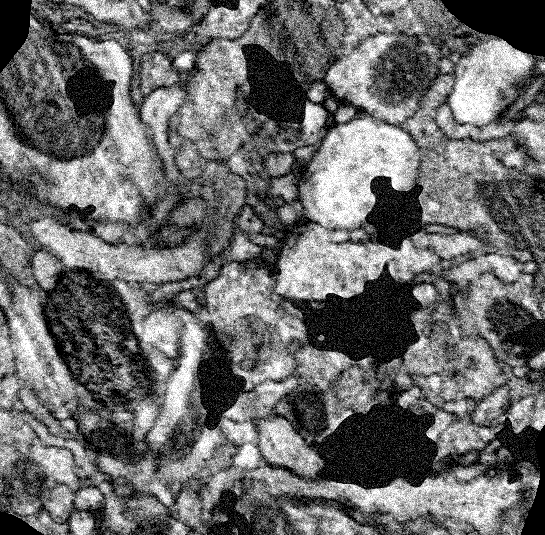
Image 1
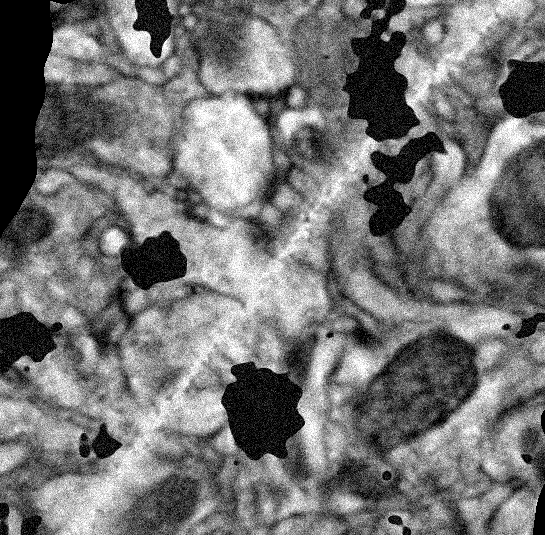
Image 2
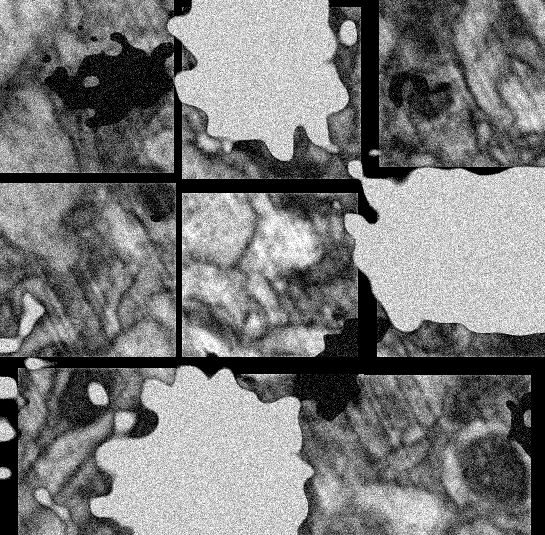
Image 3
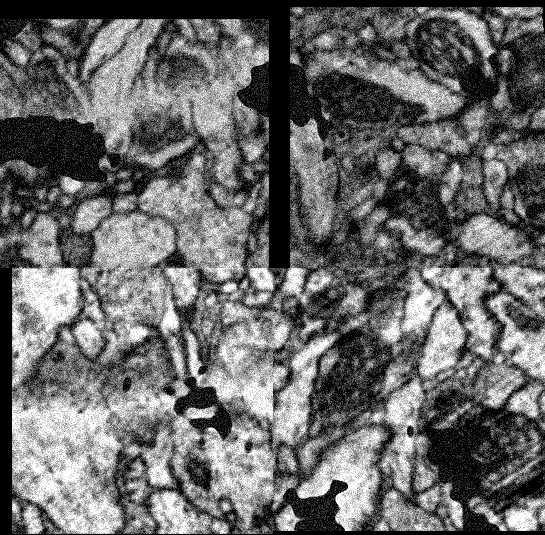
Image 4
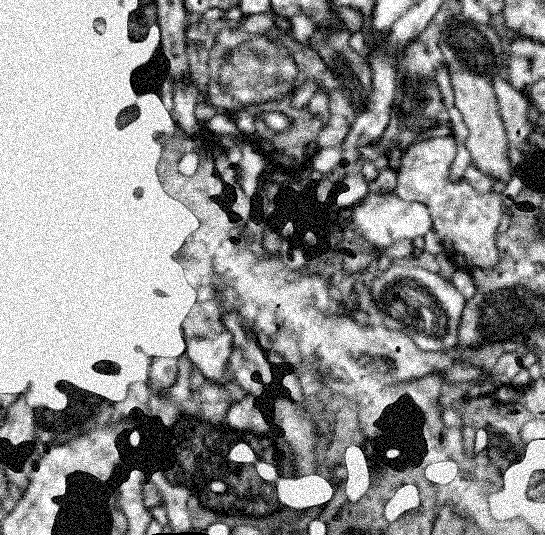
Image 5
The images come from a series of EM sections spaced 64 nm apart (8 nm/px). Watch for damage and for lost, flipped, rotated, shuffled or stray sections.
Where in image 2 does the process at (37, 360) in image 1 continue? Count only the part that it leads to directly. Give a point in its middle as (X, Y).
(476, 414)

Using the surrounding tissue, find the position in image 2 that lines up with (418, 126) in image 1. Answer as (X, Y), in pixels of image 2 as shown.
(189, 87)

